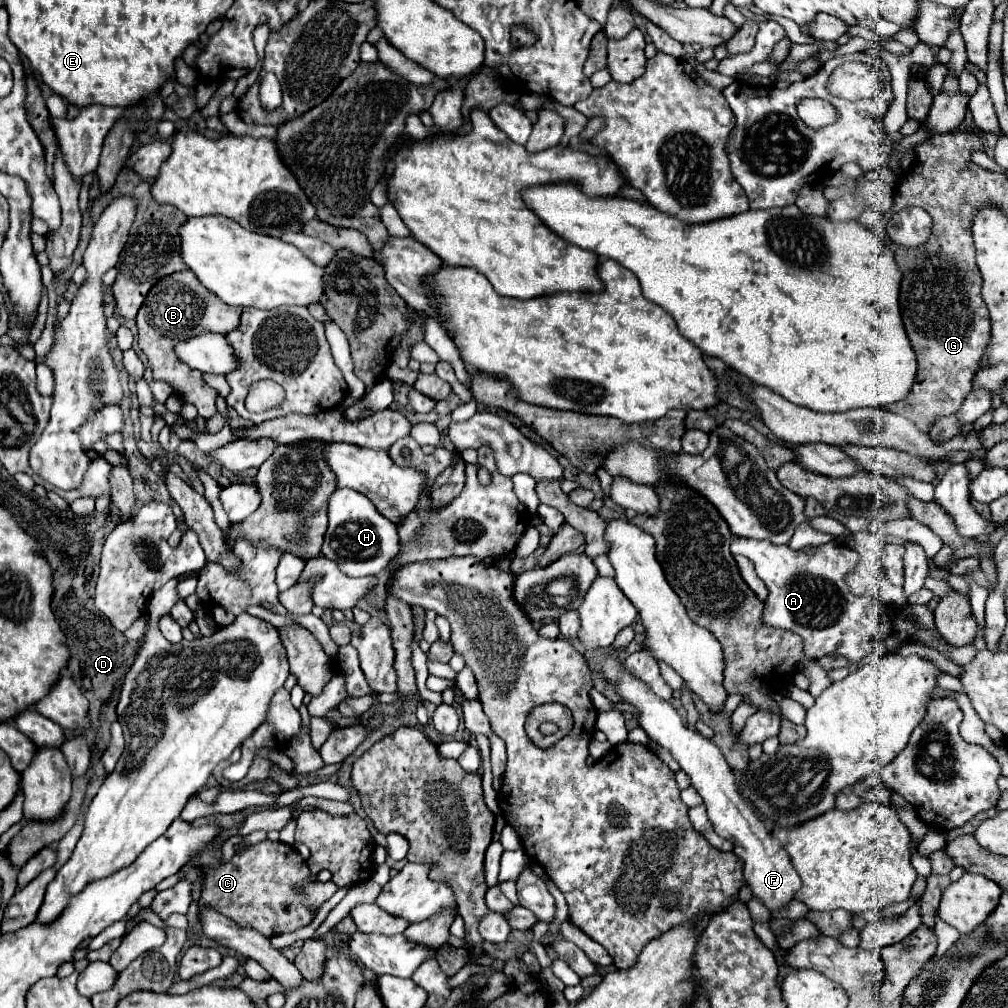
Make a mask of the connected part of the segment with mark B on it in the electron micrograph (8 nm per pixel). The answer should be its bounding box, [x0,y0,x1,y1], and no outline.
[137,271,243,419]

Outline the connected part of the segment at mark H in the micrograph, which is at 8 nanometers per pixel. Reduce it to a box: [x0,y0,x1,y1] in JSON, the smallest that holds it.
[323,489,399,577]

